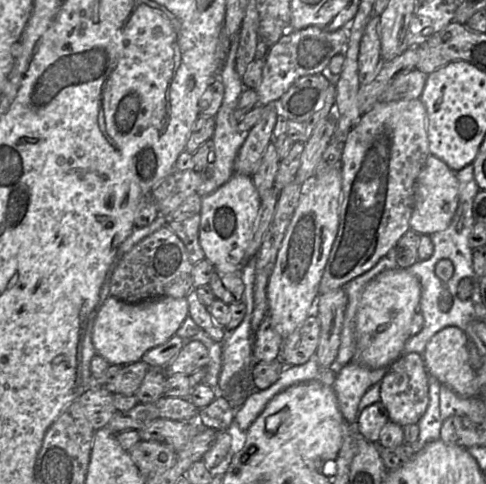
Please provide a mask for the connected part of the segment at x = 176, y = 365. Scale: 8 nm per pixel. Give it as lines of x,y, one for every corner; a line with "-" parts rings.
200,341
186,342
178,355
163,368
166,375
191,375
209,362
208,349

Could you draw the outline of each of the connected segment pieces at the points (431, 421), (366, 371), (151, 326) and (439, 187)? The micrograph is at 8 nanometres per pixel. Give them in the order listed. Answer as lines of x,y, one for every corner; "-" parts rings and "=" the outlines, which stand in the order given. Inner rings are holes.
429,375
429,403
426,412
418,422
419,437
416,442
411,444
414,449
414,454
419,452
428,443
440,439
440,430
443,420
440,416
440,390
441,383
=
356,360
340,369
334,383
339,409
346,423
357,422
358,405
366,391
381,382
388,368
371,369
=
109,295
96,314
92,330
94,348
110,365
127,365
142,360
150,349
174,336
189,315
187,298
170,296
126,303
=
430,154
416,181
410,230
427,236
445,230
450,225
457,209
458,193
459,184
456,173
441,159

